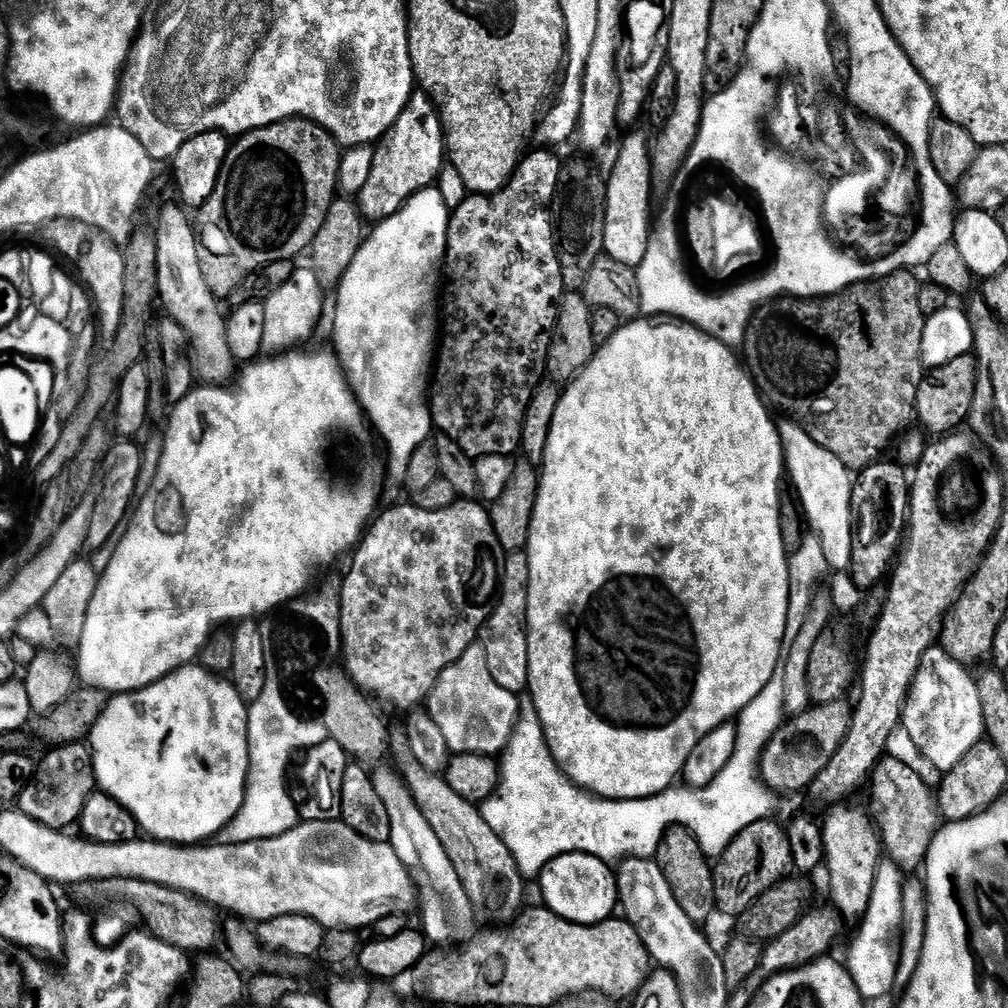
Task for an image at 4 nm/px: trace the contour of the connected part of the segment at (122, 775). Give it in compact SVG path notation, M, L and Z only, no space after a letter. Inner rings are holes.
M185 666L169 676L163 676L158 682L140 688L137 692L121 692L109 699L104 712L90 731L90 751L92 753L92 770L96 774L99 791L113 796L129 814L136 820L136 827L141 833L151 839L177 846L196 846L201 842L209 841L215 832L222 833L229 827L232 819L242 807L245 796L245 784L249 774L249 741L248 741L248 707L246 700L241 696L231 679L215 676L204 668Z

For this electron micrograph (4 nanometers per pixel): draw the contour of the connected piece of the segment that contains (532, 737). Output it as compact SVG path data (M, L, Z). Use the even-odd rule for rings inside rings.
M519 697L512 698L510 727L505 737L497 765L497 786L491 796L481 803L481 816L502 839L516 865L517 873L532 879L546 864L564 853L577 851L576 838L581 838L581 849L605 862L623 861L629 857L645 859L644 844L648 832L636 824L636 808L644 808L646 799L607 800L587 793L571 781L553 759L543 736L543 729L535 717L520 719L523 712ZM624 812L624 816L616 816ZM616 836L628 836L632 848L620 848Z

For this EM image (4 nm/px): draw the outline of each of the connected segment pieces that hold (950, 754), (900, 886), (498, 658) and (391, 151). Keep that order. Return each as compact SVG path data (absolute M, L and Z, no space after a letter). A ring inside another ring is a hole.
M930 674L923 676L917 677L914 682L915 689L922 690L922 697L912 696L907 699L902 711L901 727L919 752L943 774L953 769L974 745L983 741L986 733L981 698L977 692L970 692L968 696L970 707L968 707L965 697L961 695L952 697L943 692L944 686L938 677Z
M884 862L879 865L876 875L880 878L880 884L873 882L873 890L876 891L876 916L872 920L862 920L868 925L868 936L864 936L864 944L856 948L856 956L864 956L864 952L880 952L876 956L876 963L872 962L872 956L868 956L868 964L846 964L849 972L852 973L852 981L865 1001L876 1002L883 998L892 988L896 980L896 956L892 953L891 940L895 938L896 931L900 928L900 919L904 916L904 881L898 865L893 862Z
M523 551L509 552L504 558L504 589L500 592L500 605L487 617L482 647L494 682L508 692L520 694L527 687L528 558Z
M422 90L415 91L404 108L403 114L395 120L395 126L391 128L385 137L381 139L380 145L375 149L374 166L371 169L366 189L359 195L358 204L359 210L365 219L372 219L372 222L379 222L386 217L392 216L393 210L401 208L401 206L414 193L423 189L420 185L420 180L414 178L414 170L406 170L404 160L410 158L402 158L402 154L416 154L418 158L418 172L426 172L426 185L431 187L438 178L438 174L442 168L442 162L446 160L446 141L444 138L443 124L440 121L440 115L429 99L426 92Z

